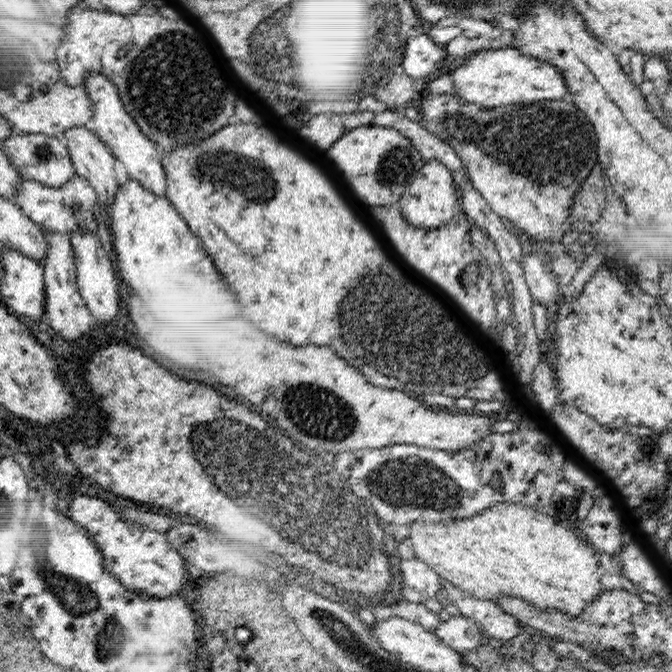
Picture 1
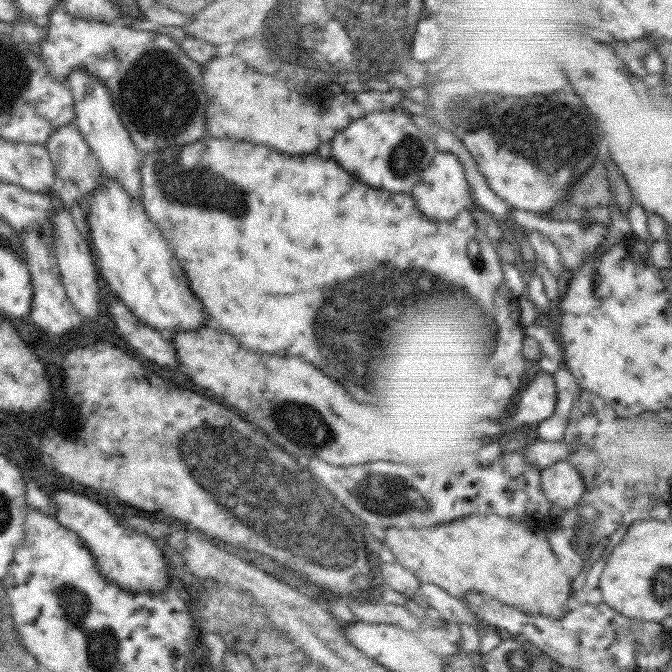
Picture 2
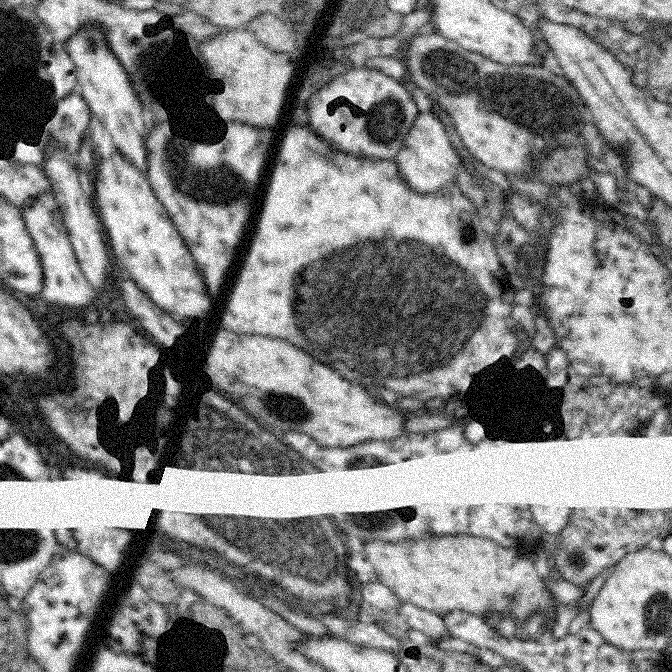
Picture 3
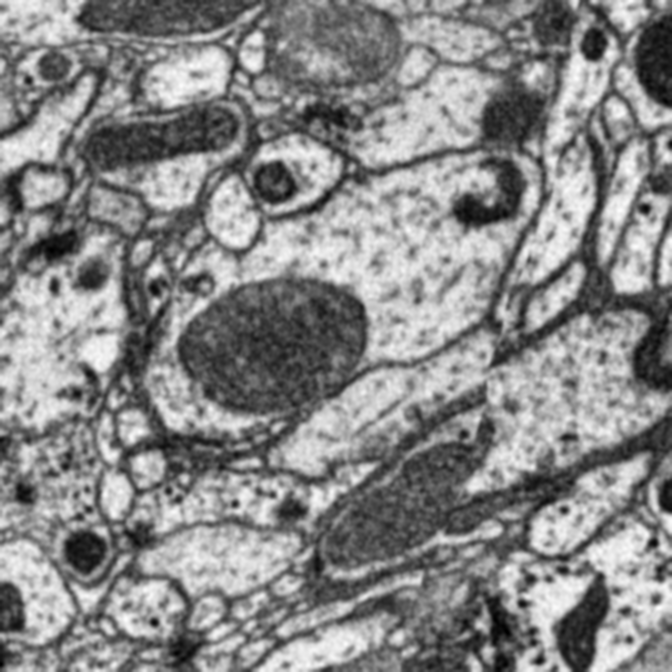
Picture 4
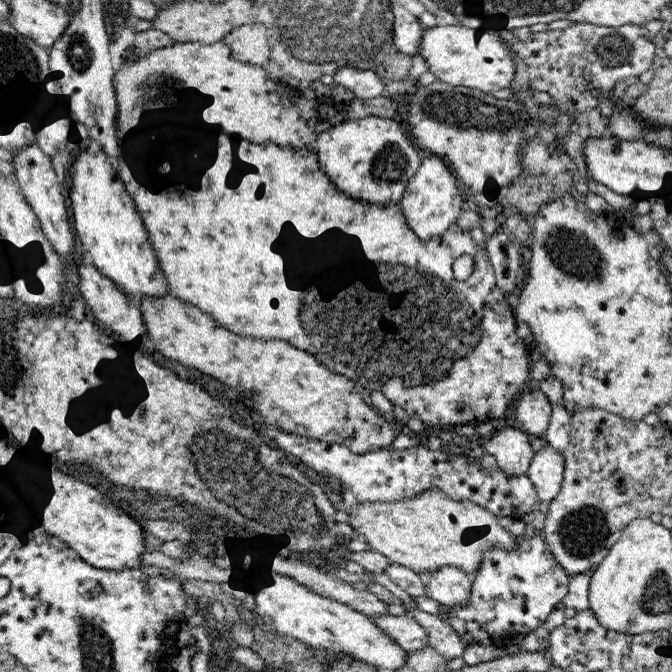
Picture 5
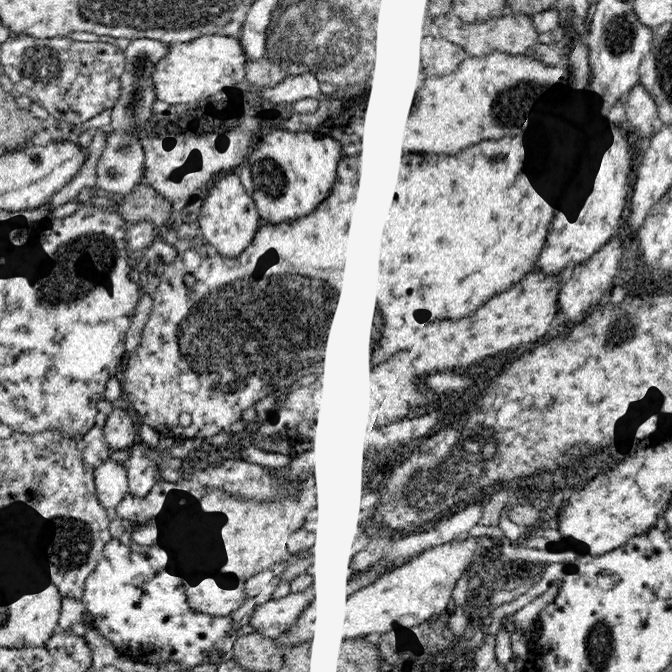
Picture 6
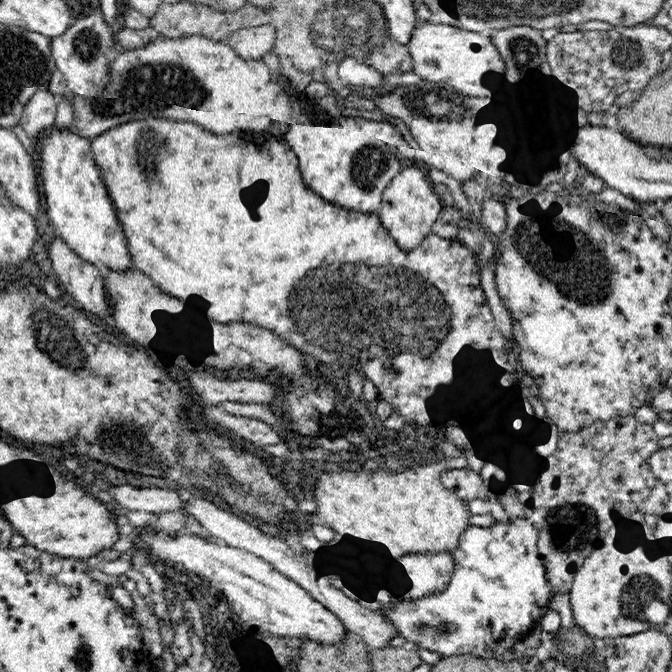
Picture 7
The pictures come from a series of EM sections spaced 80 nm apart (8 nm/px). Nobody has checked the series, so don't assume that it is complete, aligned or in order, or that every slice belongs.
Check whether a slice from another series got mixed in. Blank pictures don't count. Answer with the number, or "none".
none

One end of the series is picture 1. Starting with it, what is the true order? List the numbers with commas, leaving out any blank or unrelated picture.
1, 2, 3, 4, 5, 6, 7

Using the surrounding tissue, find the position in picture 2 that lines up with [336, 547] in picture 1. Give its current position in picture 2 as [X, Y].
[326, 556]

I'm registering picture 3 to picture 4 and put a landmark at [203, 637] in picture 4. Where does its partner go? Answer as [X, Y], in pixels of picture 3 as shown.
[456, 645]

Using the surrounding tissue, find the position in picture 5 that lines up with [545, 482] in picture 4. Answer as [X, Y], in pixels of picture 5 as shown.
[130, 500]

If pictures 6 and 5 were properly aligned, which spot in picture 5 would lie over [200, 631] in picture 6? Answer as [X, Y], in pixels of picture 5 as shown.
[454, 619]

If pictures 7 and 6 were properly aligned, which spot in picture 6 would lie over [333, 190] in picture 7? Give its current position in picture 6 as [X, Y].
[306, 204]

